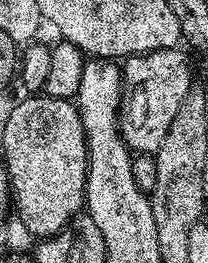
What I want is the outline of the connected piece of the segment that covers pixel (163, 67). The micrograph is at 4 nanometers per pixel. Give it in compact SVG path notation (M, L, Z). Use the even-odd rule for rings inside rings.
M176 47L129 55L122 63L122 94L120 97L120 134L136 153L155 153L166 138L170 121L188 96L192 71L188 59Z

